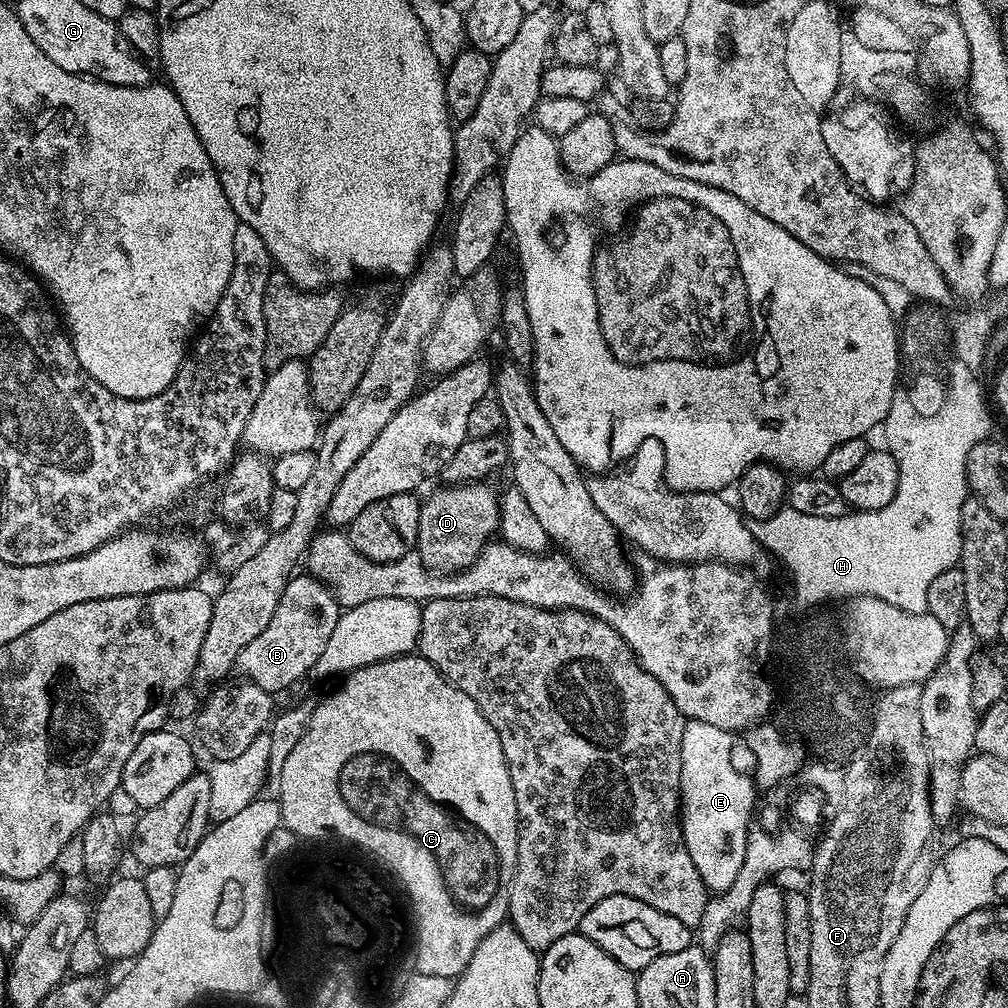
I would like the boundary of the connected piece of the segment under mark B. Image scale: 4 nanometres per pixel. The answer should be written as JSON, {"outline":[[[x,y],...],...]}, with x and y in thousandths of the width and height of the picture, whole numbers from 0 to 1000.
{"outline":[[[309,569],[298,570],[291,570],[284,585],[280,585],[280,593],[276,593],[276,601],[264,625],[260,625],[234,654],[234,663],[245,678],[260,681],[260,685],[271,688],[277,688],[281,683],[309,668],[339,608],[336,597],[320,577]]]}

